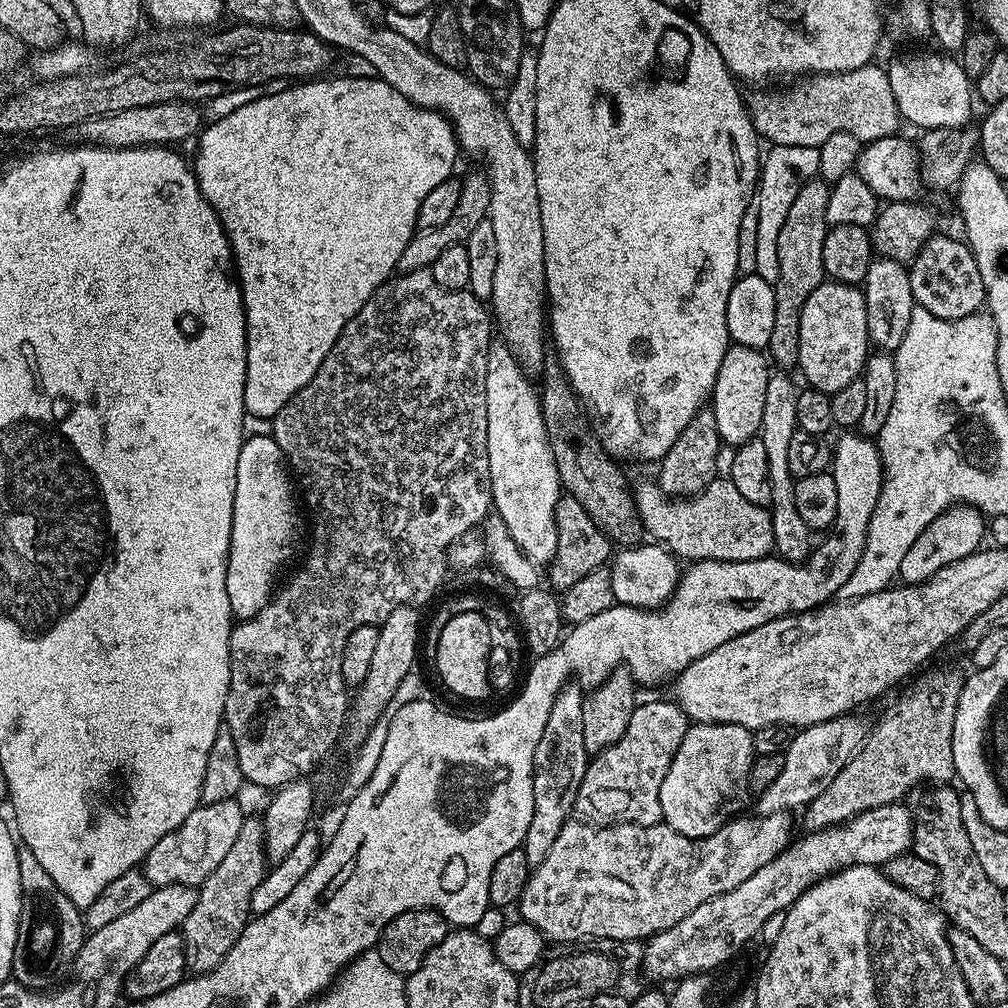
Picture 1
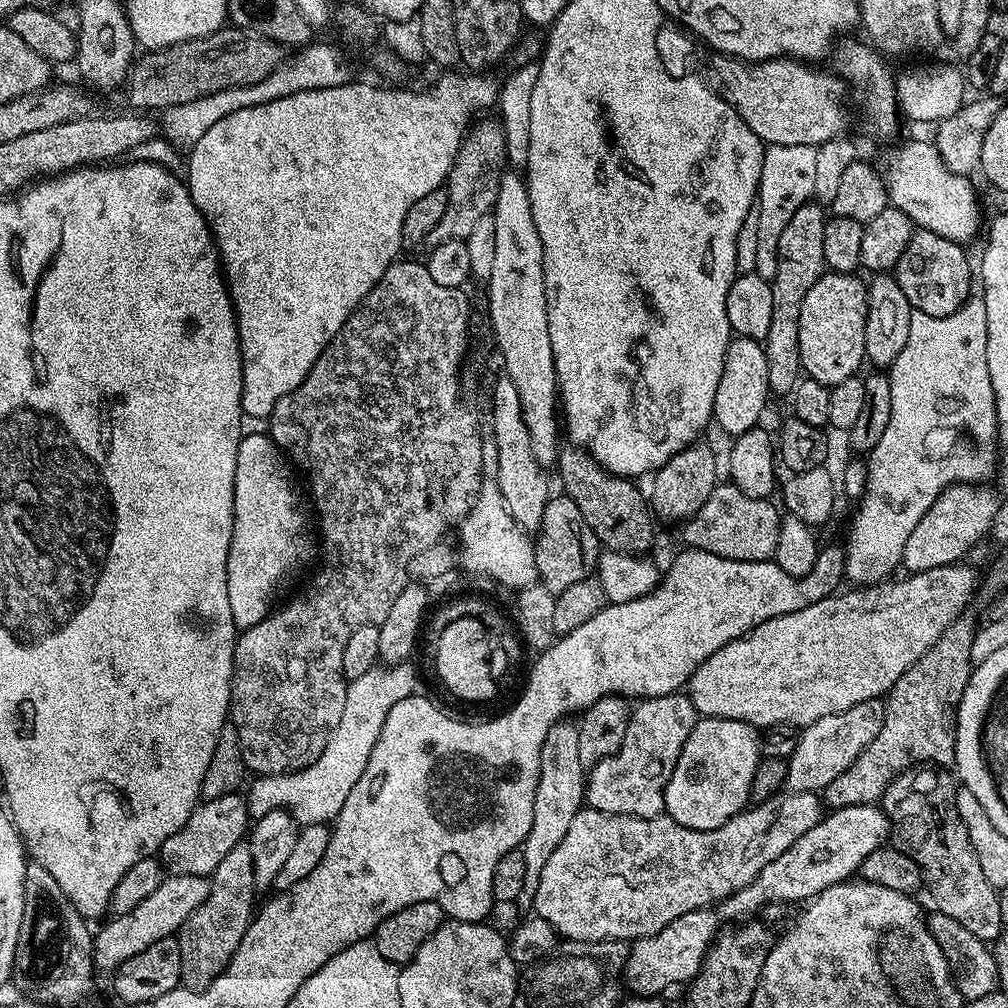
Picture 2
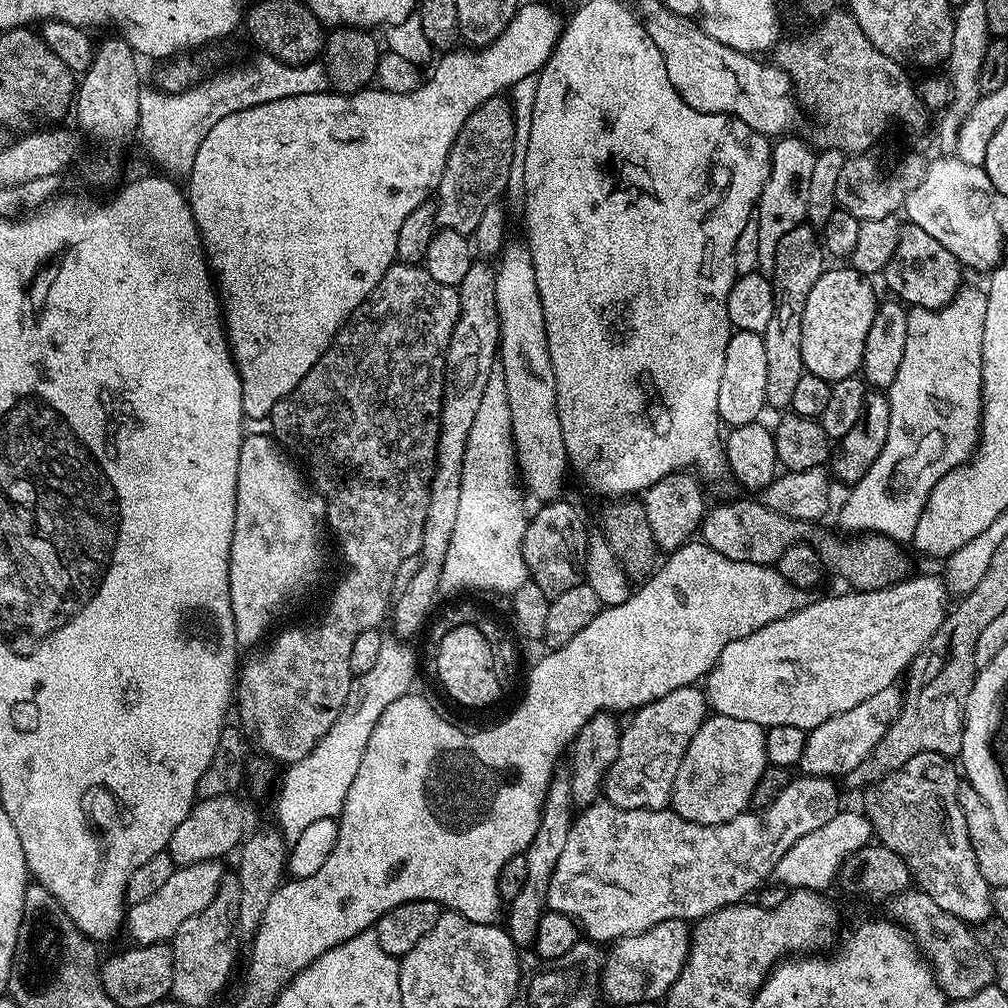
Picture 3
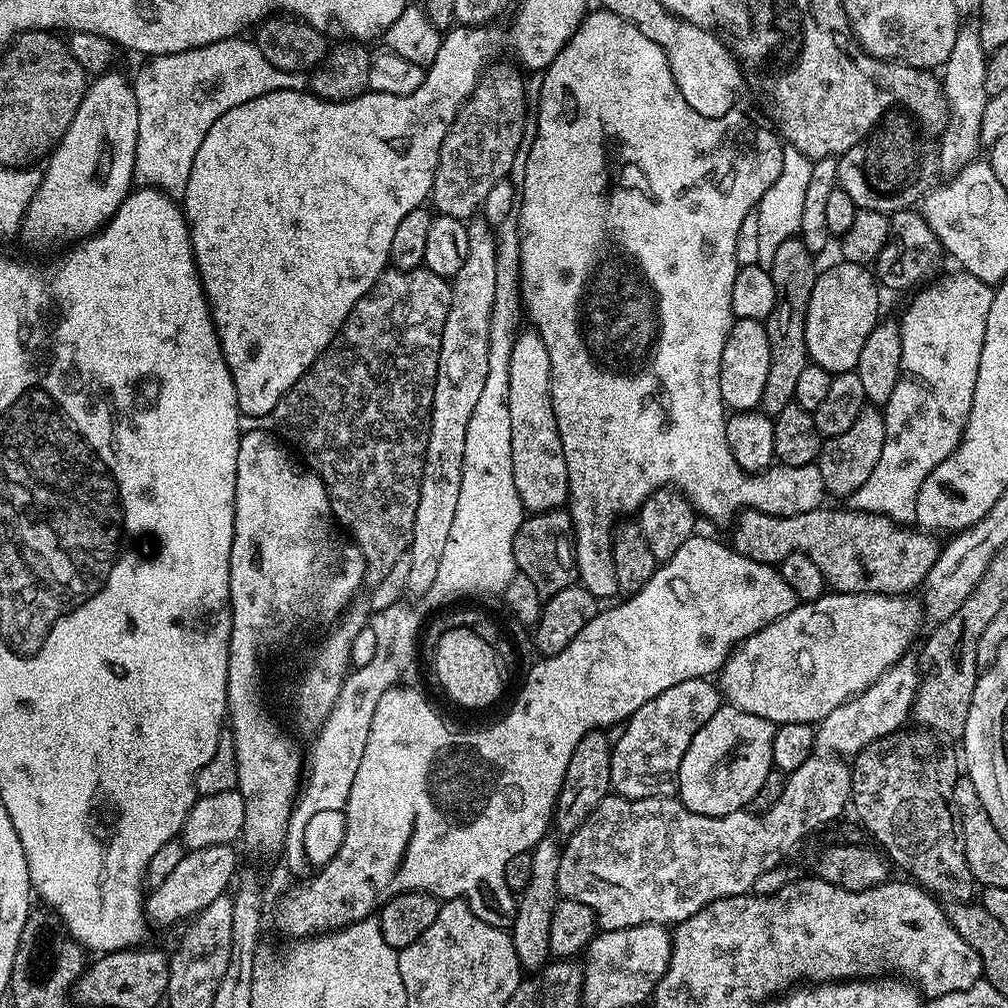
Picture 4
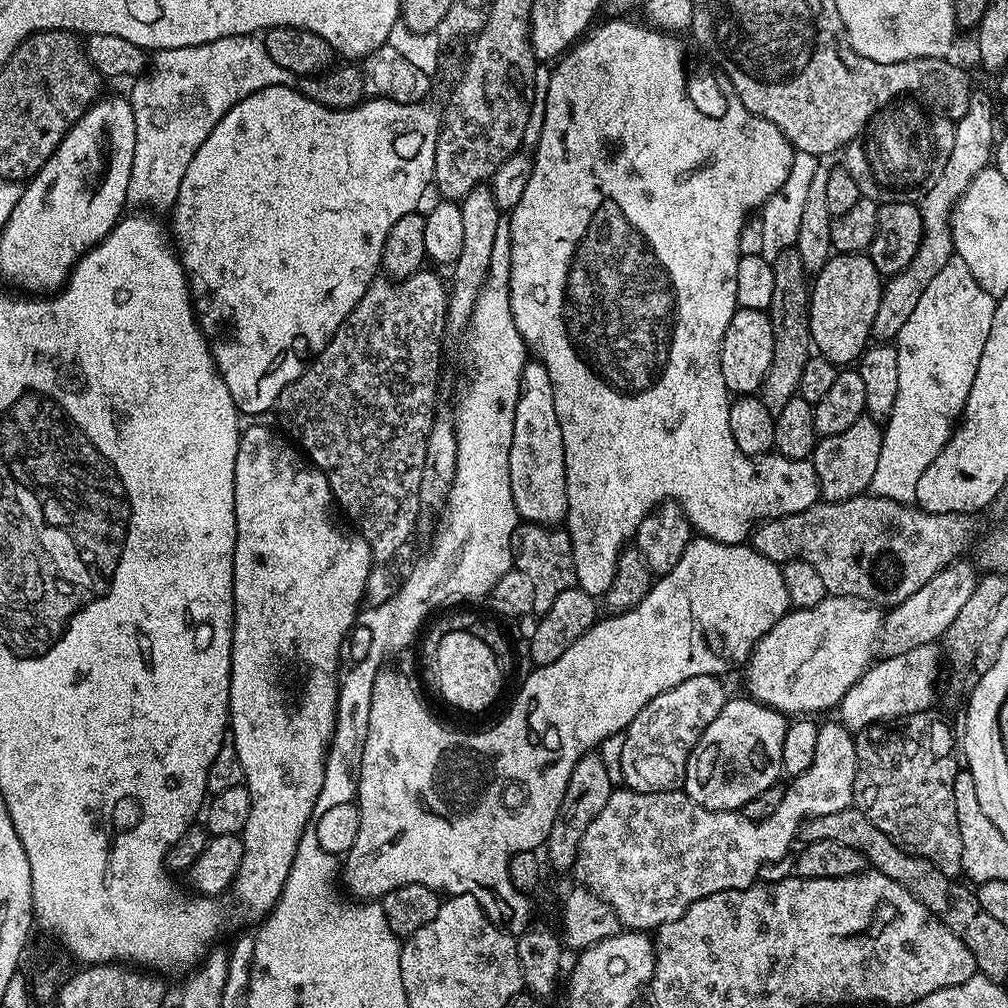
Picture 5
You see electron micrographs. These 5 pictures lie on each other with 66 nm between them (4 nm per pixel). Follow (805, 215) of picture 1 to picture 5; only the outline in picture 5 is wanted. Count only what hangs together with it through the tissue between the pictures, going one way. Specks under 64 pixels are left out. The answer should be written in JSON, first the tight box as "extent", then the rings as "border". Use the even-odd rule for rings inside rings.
{"extent":[758,248,813,417],"border":[[[795,248],[782,250],[778,258],[772,261],[774,270],[774,298],[770,298],[768,317],[770,326],[774,326],[774,355],[770,358],[770,370],[758,393],[762,406],[776,417],[797,396],[802,382],[802,370],[813,351],[812,335],[808,325],[808,302],[810,299],[810,276],[802,266],[802,258]]]}

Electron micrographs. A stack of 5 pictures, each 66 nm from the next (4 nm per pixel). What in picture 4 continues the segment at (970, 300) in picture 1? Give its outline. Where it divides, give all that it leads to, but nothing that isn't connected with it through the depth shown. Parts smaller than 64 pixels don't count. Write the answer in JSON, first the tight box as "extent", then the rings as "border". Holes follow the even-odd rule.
{"extent":[874,208,942,292],"border":[[[904,208],[891,213],[890,235],[882,254],[878,254],[874,275],[885,289],[893,288],[896,292],[904,292],[907,288],[916,290],[927,285],[937,275],[935,272],[940,268],[940,256],[942,257],[940,239],[934,230],[930,230],[923,211]]]}

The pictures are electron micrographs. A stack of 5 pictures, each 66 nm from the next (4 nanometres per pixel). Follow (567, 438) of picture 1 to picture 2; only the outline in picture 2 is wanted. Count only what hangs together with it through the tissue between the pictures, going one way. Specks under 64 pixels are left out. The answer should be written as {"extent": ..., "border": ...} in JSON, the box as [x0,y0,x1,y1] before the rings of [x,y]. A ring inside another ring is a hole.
{"extent":[554,446,656,554],"border":[[[564,446],[559,449],[554,465],[560,471],[560,484],[563,495],[569,496],[582,510],[586,526],[594,530],[601,545],[610,552],[629,552],[631,554],[648,554],[652,548],[652,539],[656,528],[652,525],[653,513],[649,501],[635,488],[631,479],[607,472],[587,450],[579,446]]]}

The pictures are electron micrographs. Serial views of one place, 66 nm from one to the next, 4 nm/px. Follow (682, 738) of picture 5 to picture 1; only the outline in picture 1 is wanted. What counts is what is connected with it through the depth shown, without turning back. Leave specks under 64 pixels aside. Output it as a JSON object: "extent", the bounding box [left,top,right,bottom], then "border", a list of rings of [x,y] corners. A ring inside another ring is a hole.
{"extent":[574,699,690,824],"border":[[[671,699],[668,700],[648,700],[645,704],[644,701],[637,703],[634,714],[630,714],[630,726],[626,726],[626,734],[622,734],[618,742],[614,742],[606,750],[595,753],[589,759],[586,774],[576,791],[574,812],[577,817],[588,822],[618,824],[659,824],[663,821],[660,801],[662,778],[666,778],[666,770],[670,770],[670,762],[690,726],[688,715],[680,709],[679,704]]]}

